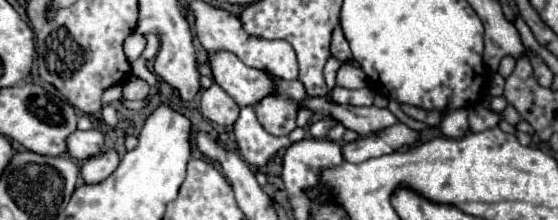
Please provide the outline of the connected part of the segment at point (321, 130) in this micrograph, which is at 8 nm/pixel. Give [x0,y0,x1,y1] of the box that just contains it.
[309,118,335,138]

